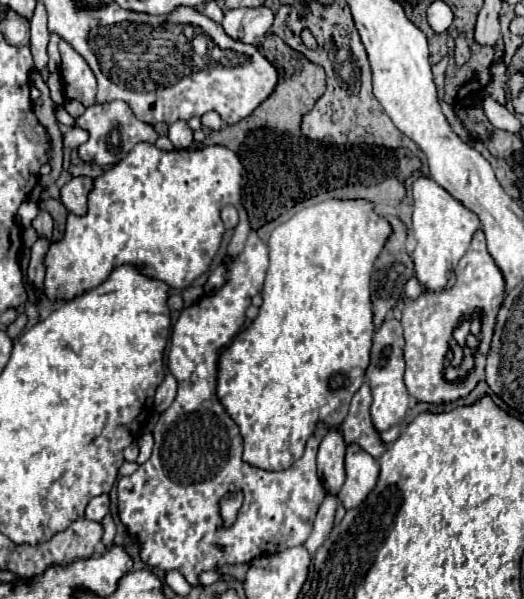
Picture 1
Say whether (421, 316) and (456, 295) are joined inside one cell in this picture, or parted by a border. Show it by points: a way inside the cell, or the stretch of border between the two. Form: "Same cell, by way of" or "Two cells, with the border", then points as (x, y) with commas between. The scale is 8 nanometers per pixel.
Same cell, by way of (424, 315)

